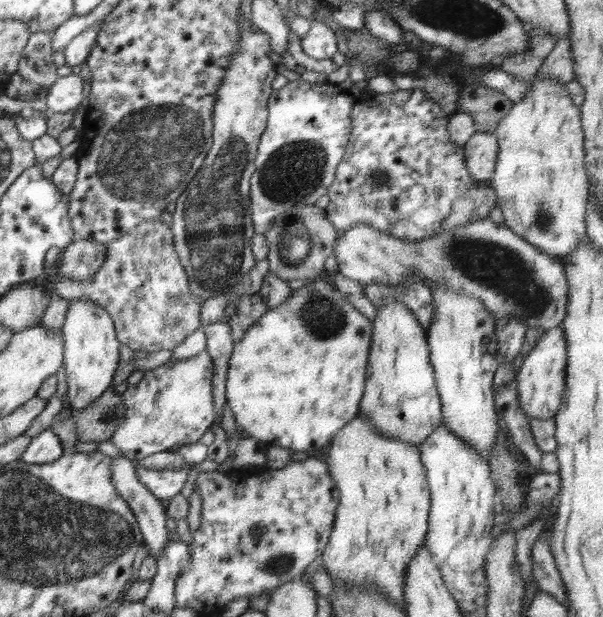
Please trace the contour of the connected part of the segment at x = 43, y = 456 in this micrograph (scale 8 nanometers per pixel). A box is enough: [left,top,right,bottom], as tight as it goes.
[21,428,64,464]

